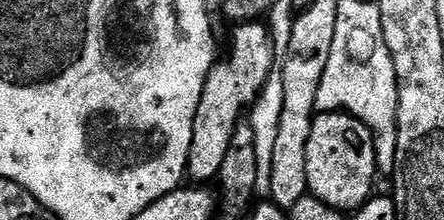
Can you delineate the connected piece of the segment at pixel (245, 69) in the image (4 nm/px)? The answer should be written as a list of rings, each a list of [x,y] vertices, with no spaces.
[[[245,22],[234,28],[237,29],[233,32],[229,57],[225,61],[222,59],[214,63],[205,83],[199,110],[195,114],[195,130],[191,138],[187,173],[188,179],[193,182],[213,179],[216,181],[222,175],[220,172],[224,170],[225,164],[227,165],[229,151],[233,149],[233,135],[237,133],[237,125],[242,123],[247,109],[257,103],[269,76],[275,72],[275,49],[270,29],[261,22]]]

